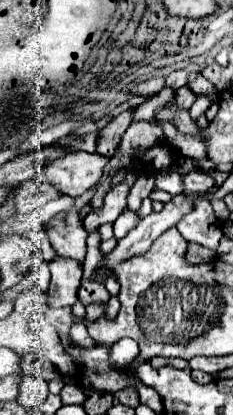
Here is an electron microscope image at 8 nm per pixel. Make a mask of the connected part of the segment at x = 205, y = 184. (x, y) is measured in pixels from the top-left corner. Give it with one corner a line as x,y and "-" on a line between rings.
190,171
190,173
184,175
182,185
184,185
184,191
206,193
206,191
210,191
216,183
214,183
214,179
208,177
208,175
202,175
202,173
198,173
198,171

